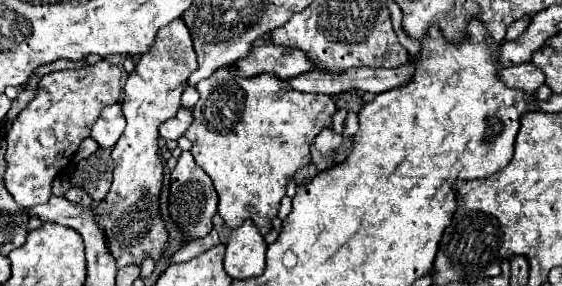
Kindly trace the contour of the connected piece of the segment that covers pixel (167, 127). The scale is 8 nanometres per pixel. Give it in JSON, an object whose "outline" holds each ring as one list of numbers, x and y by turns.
{"outline":[[180,108,174,118,166,120,160,126,160,136,164,140,178,140,180,136,184,136,184,132,190,124,192,124,192,108]]}

